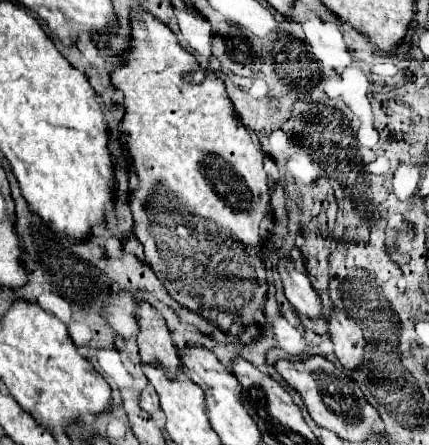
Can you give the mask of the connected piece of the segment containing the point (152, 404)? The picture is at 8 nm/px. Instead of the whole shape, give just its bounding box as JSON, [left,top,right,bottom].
[140,385,162,415]

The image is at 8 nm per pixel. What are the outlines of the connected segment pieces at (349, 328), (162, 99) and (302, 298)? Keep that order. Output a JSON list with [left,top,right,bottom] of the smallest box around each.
[[330,311,368,371],[112,11,270,331],[278,261,322,319]]

